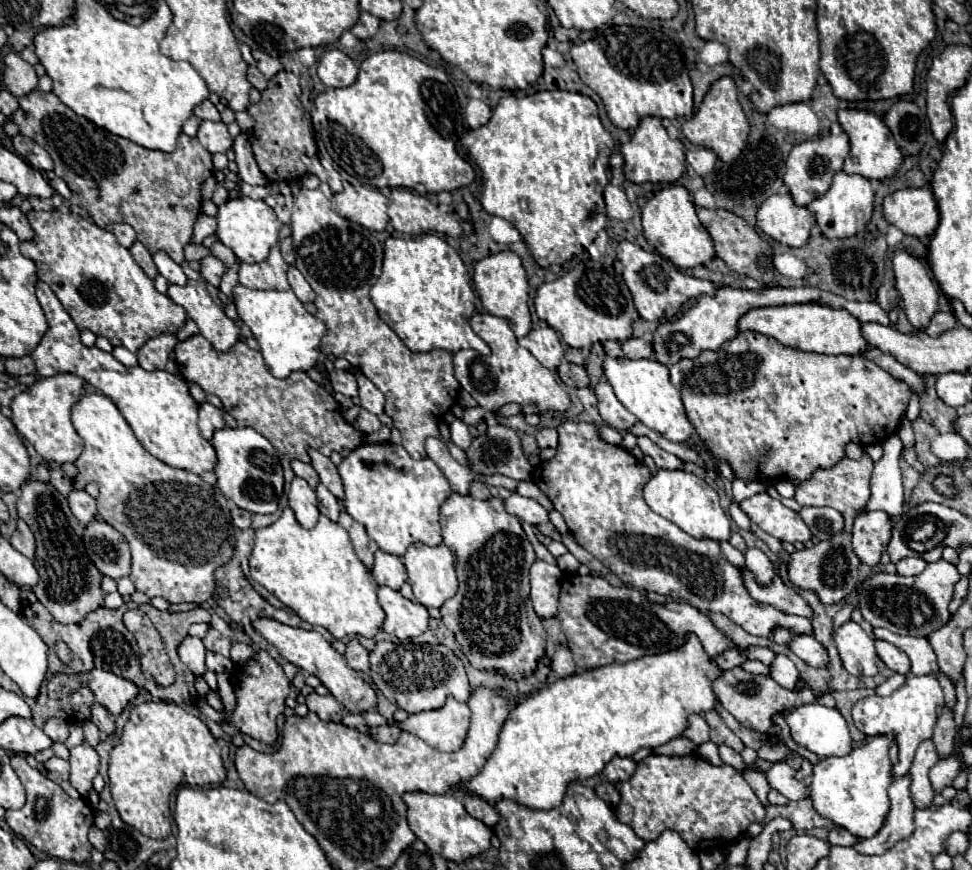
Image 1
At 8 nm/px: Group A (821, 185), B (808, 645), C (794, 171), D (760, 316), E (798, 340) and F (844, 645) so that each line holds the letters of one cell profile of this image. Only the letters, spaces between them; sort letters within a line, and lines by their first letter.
A C
B
D E
F

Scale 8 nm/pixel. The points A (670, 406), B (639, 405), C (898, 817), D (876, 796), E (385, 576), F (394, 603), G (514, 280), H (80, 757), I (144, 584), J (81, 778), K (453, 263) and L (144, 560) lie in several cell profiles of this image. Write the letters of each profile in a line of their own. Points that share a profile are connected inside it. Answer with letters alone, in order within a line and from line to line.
A B
C
D
E
F
G
H J
I L
K

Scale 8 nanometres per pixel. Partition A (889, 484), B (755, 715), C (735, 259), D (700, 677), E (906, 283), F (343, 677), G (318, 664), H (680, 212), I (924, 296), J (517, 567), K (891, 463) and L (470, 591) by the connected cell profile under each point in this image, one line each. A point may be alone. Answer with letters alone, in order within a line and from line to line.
A K
B
C
D
E I
F G
H
J L

